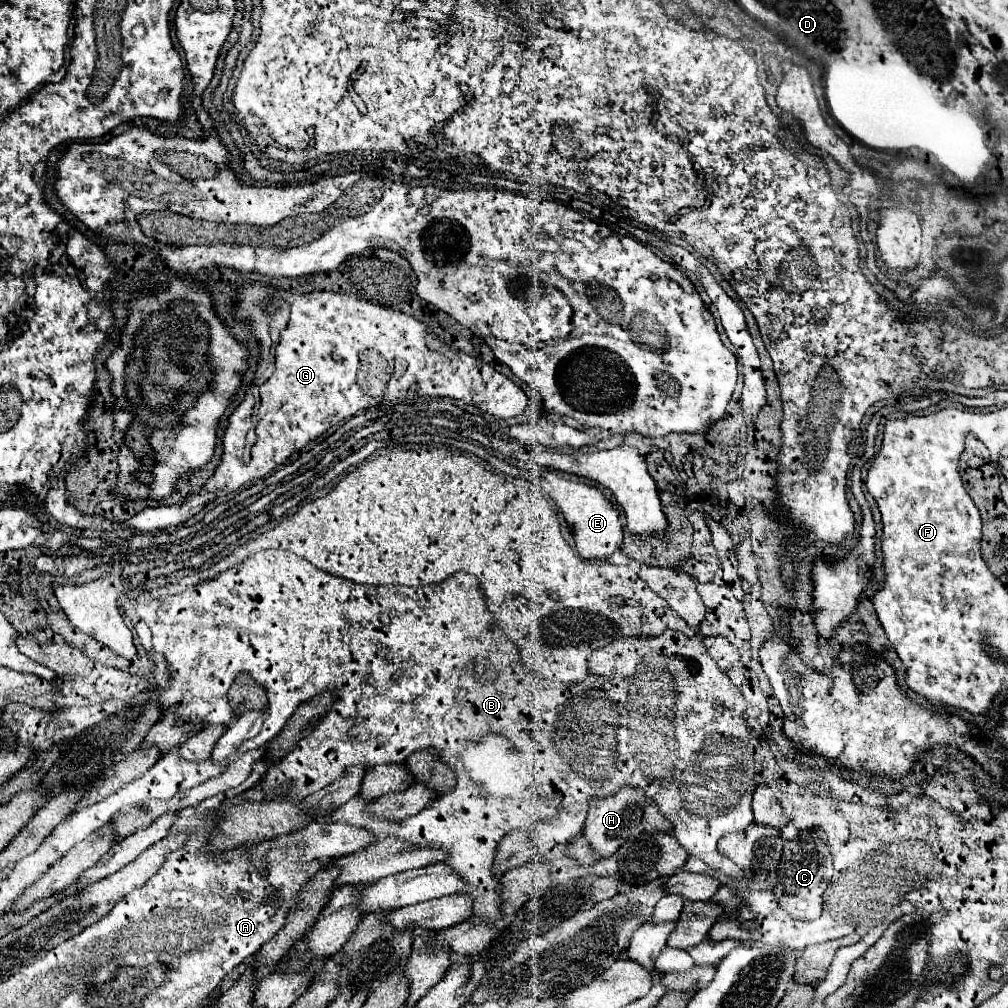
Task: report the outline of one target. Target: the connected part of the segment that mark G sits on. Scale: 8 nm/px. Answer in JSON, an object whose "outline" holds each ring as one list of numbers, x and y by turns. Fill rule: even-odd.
{"outline":[[260,282,244,285,238,293,235,316,248,320,248,324,254,328,254,334,262,344,262,360,258,361,253,383,246,391,246,398,228,418,222,462,198,496,192,496,176,506,146,508,133,516,136,532,154,532,158,528,184,524,186,520,196,516,202,506,206,506,210,500,226,496,248,482,272,474,294,452,300,452,310,440,318,438,328,428,384,402,400,402,404,398,416,396,456,398,470,406,482,408,482,412,498,418,516,418,522,416,528,408,528,398,524,390,516,386,510,378,506,378,504,374,500,374,490,364,478,358,472,358,458,350,450,350,444,342,432,342,432,334,428,332,428,328,404,312,382,308,350,294,298,294,283,289,277,291]]}

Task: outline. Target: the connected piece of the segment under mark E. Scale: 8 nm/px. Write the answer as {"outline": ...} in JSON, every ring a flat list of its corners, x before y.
{"outline":[[562,476,562,506,558,506,574,534,576,550,582,558,588,560,606,560,618,548,622,548,622,524,618,510,610,504,598,488,590,488,578,482,570,482]]}

